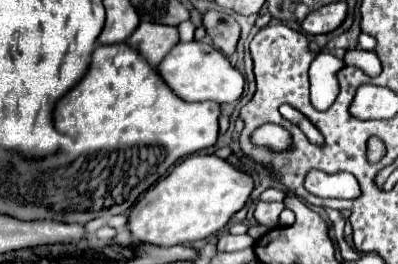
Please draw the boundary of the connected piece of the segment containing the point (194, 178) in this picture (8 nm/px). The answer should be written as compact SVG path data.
M190 155L176 163L168 177L142 195L130 211L128 229L132 229L132 235L140 237L140 241L152 241L154 245L206 239L226 227L230 217L246 205L252 191L254 179L248 171L238 169L216 155Z

